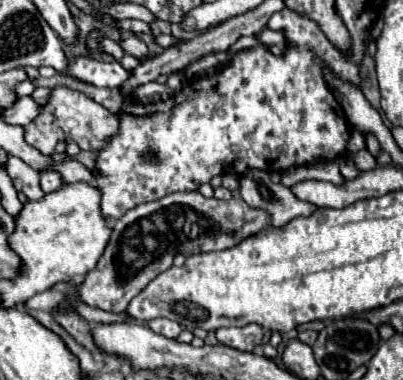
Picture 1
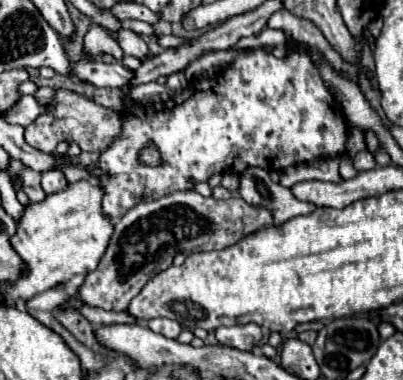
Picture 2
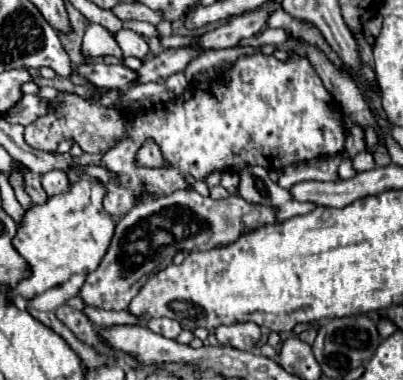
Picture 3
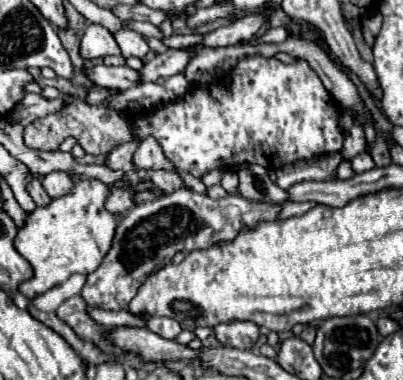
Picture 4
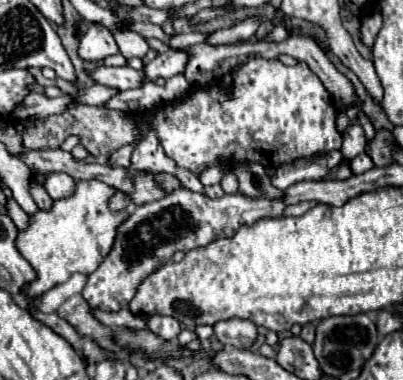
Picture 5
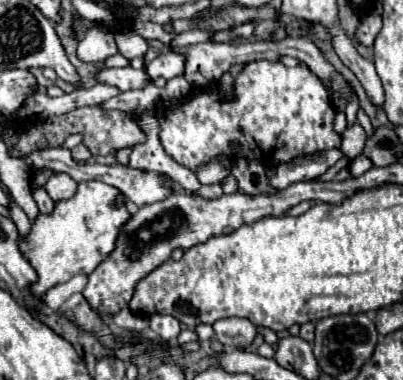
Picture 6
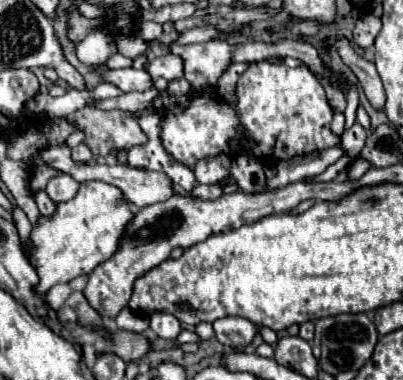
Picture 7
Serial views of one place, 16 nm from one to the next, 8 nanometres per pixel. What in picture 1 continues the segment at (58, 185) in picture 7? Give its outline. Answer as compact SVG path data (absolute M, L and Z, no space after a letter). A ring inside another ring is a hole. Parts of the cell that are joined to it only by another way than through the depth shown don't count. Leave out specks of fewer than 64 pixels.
M44 172L40 184L42 184L44 192L54 192L54 190L60 190L66 182L64 182L60 172Z

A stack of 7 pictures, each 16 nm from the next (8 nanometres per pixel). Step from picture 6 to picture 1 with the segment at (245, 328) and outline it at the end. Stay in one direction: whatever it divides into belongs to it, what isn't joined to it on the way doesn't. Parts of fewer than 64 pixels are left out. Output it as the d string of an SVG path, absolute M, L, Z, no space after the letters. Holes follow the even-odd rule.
M246 324L246 326L234 326L234 328L218 328L216 338L220 344L252 352L262 342L262 328L258 324Z

